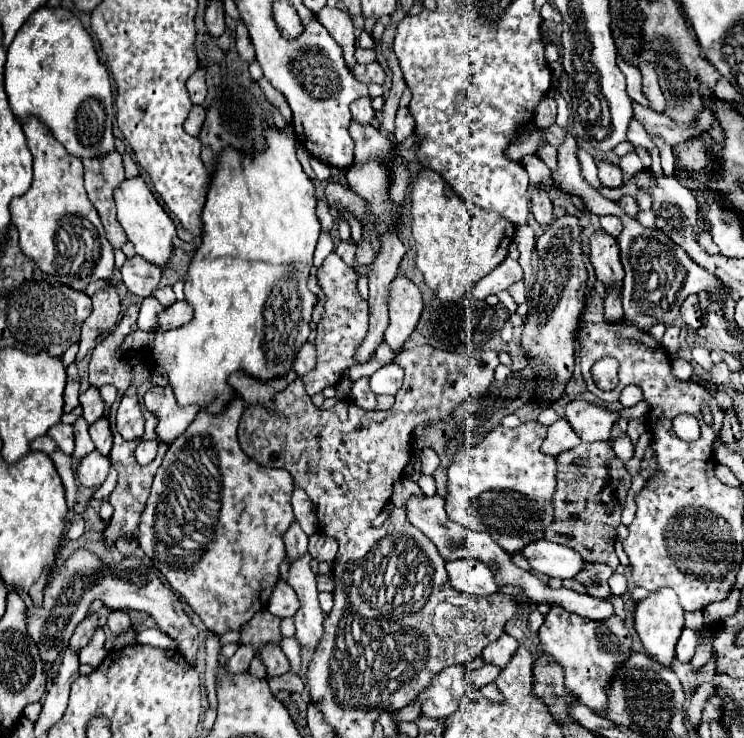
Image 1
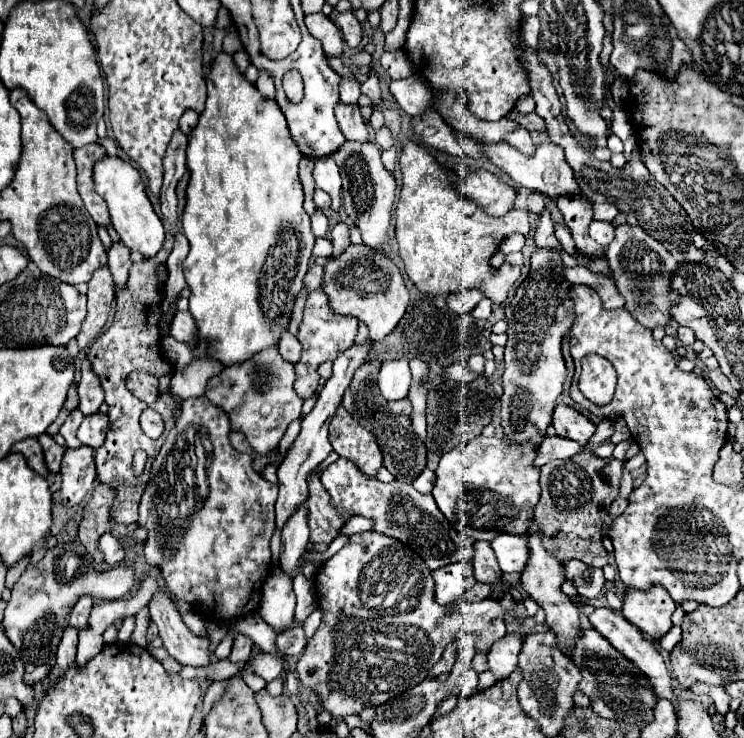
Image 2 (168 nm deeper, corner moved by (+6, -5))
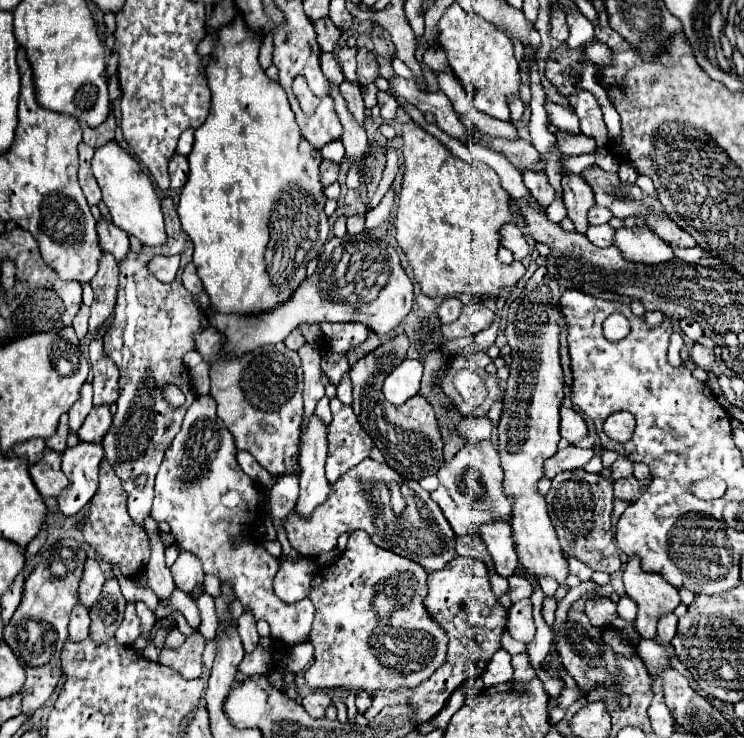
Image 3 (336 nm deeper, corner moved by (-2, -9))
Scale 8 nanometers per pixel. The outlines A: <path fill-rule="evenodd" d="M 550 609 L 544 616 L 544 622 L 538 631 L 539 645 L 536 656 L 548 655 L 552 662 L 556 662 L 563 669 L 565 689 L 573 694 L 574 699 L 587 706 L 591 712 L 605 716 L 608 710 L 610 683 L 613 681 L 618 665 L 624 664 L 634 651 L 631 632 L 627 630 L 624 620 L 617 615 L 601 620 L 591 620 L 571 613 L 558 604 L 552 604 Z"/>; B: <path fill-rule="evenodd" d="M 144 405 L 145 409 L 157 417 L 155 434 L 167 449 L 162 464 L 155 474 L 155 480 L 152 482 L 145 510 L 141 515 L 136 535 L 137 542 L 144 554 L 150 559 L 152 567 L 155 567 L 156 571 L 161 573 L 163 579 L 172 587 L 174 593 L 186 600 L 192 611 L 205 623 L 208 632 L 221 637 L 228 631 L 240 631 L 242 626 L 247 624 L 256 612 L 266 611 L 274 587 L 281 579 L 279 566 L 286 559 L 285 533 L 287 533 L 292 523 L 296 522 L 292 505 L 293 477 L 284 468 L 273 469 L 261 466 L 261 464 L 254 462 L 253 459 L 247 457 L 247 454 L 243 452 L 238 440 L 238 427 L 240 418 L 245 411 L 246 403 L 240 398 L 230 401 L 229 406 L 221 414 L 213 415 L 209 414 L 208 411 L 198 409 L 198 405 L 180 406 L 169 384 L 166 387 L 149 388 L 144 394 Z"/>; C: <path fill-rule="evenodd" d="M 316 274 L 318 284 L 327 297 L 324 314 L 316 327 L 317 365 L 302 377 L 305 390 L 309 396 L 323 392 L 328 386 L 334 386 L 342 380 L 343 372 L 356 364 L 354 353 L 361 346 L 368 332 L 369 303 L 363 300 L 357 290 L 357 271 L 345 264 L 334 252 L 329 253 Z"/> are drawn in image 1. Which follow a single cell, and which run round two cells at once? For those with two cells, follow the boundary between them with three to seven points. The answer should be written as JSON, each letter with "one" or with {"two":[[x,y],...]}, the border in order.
{"A":"one","B":{"two":[[200,410],[180,436],[167,448]]},"C":"one"}

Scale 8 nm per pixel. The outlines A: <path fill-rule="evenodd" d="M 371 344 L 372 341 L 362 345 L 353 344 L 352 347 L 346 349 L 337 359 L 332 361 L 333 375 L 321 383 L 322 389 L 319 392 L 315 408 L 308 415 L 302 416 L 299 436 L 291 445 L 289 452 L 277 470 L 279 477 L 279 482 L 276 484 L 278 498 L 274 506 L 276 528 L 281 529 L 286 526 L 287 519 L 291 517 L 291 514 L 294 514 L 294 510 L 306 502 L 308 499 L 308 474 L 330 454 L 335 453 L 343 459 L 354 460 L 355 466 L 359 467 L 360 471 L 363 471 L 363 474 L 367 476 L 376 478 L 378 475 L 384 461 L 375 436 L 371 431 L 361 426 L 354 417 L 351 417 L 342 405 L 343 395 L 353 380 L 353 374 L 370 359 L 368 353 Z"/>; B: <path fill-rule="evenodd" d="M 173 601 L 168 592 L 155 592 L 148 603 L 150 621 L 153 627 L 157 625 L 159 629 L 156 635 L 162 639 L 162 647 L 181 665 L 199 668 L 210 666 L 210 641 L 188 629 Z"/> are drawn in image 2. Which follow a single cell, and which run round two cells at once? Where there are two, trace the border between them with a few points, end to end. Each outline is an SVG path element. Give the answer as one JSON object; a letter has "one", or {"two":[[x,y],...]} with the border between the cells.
{"A":{"two":[[341,403],[335,409],[327,428],[327,439],[332,446],[333,452]]},"B":"one"}

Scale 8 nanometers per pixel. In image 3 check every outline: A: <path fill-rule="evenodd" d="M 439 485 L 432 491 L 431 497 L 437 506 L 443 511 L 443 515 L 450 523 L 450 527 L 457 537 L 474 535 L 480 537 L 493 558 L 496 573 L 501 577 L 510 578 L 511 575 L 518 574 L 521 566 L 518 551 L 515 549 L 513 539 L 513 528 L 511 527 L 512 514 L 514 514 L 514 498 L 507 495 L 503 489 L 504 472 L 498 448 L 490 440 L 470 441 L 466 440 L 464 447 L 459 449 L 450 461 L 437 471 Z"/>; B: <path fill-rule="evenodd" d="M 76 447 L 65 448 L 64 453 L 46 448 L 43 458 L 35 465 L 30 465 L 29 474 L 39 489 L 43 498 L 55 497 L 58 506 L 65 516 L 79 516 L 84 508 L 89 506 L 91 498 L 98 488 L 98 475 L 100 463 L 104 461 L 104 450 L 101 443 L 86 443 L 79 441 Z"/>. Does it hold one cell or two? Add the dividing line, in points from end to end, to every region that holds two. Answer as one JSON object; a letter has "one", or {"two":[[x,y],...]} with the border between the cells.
{"A":{"two":[[509,523],[505,521],[487,522],[479,528],[480,536]]},"B":{"two":[[62,453],[60,467],[68,482],[56,497]]}}

